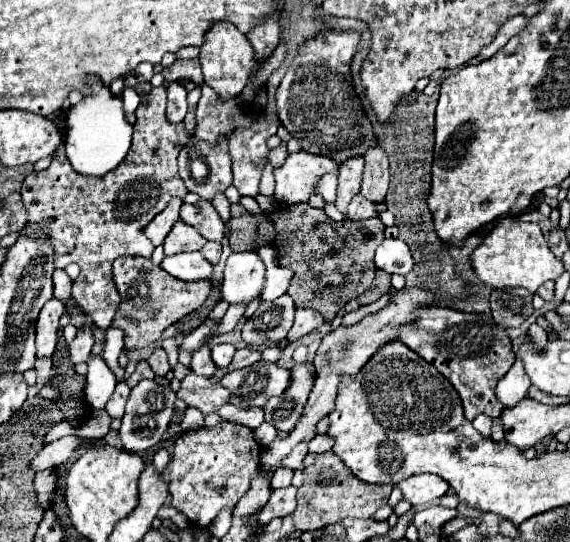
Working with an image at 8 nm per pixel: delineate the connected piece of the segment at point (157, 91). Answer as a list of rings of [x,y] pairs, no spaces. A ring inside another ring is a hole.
[[[165,86],[153,88],[149,94],[149,100],[145,104],[139,104],[137,108],[137,122],[135,122],[135,134],[131,150],[127,152],[127,158],[109,174],[105,176],[83,176],[71,168],[71,162],[65,154],[65,144],[61,144],[53,152],[53,162],[43,172],[31,172],[23,182],[23,204],[27,208],[27,228],[35,234],[41,230],[47,230],[47,236],[51,236],[55,266],[67,266],[69,262],[77,262],[81,272],[73,282],[73,300],[75,304],[93,318],[93,322],[99,328],[109,328],[115,310],[119,308],[119,294],[115,290],[111,264],[119,256],[143,256],[151,258],[155,246],[145,236],[145,226],[167,206],[167,202],[173,196],[185,196],[187,188],[179,176],[177,170],[177,156],[181,148],[189,142],[189,132],[183,124],[171,124],[165,118],[165,104],[167,104],[167,92]]]

